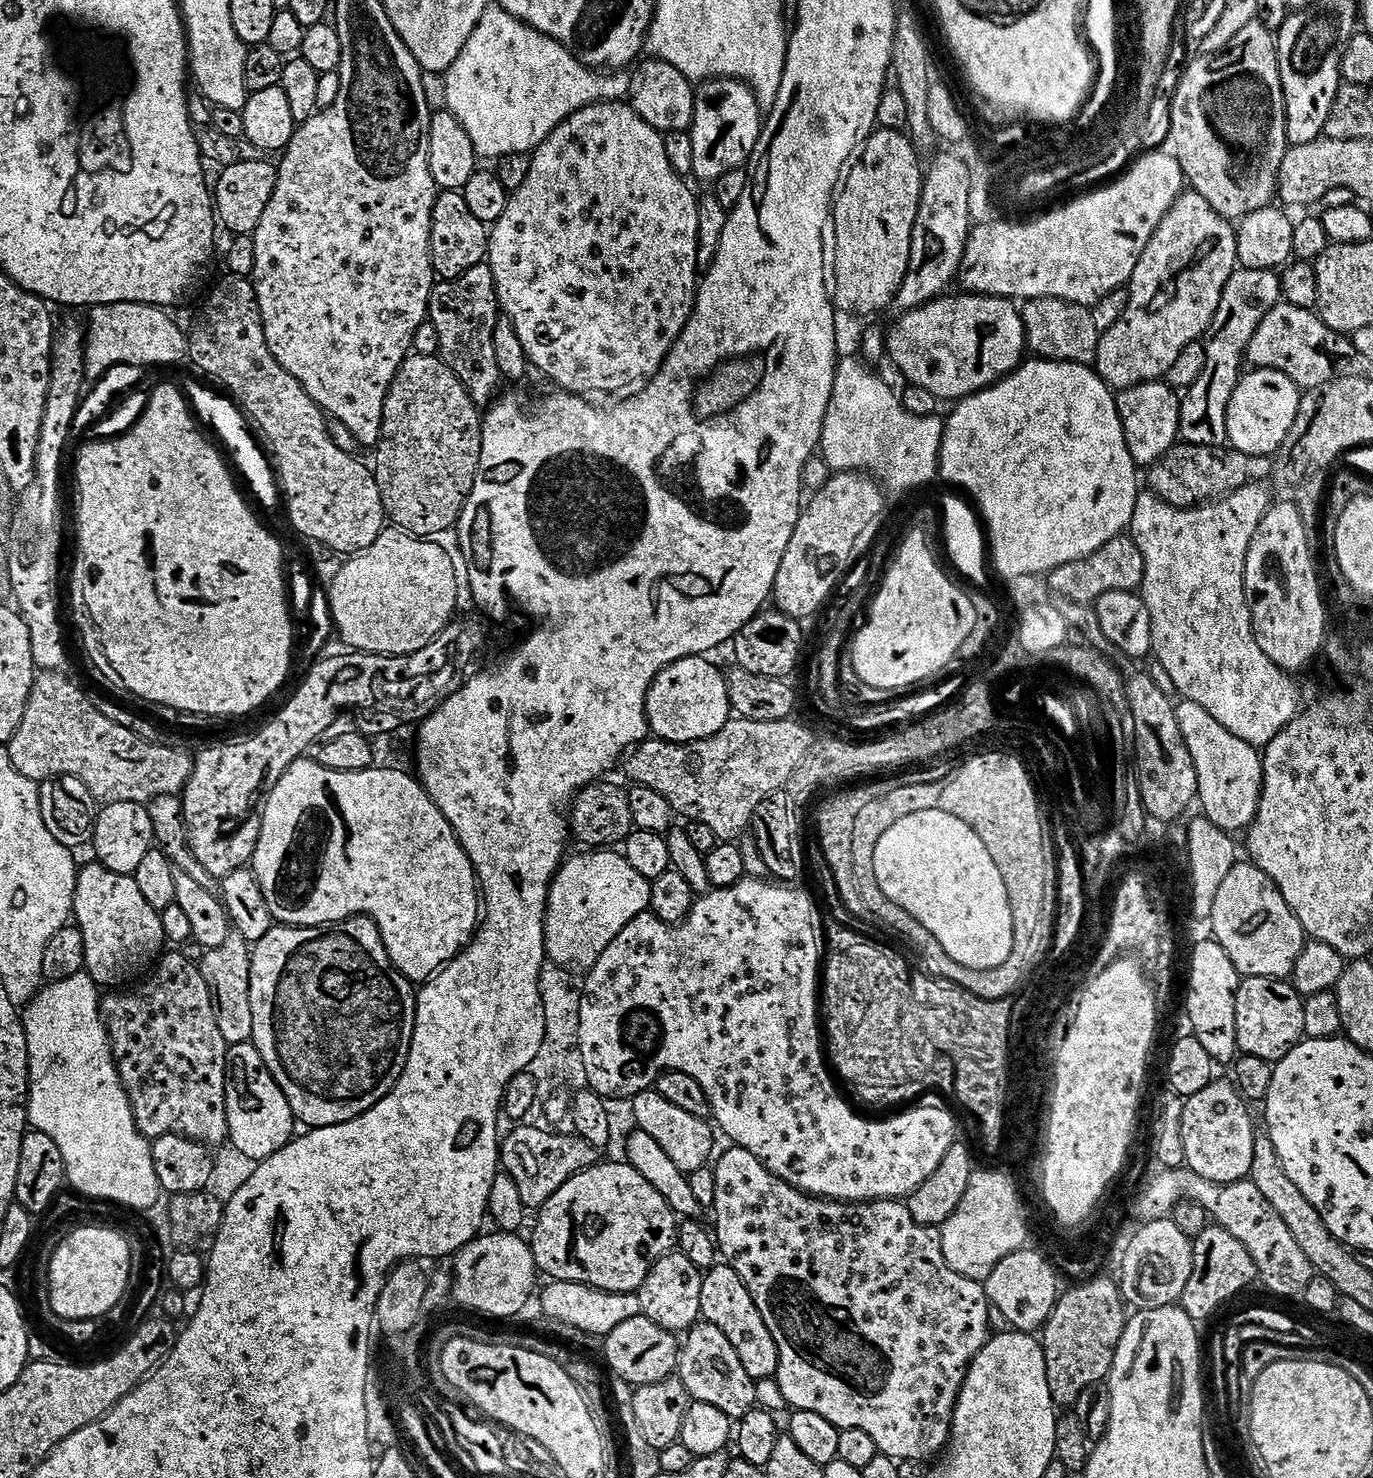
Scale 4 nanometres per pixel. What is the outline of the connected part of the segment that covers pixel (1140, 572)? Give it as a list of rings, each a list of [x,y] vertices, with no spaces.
[[[1131,535],[1115,536],[1102,550],[1090,554],[1085,560],[1058,566],[1047,573],[1047,587],[1053,592],[1064,594],[1074,603],[1091,605],[1102,594],[1111,592],[1136,592],[1144,583],[1144,555]]]

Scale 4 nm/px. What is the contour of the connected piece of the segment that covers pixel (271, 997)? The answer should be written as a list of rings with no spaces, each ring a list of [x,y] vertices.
[[[273,926],[252,948],[250,996],[254,996],[256,1006],[272,1006],[276,1058],[286,1084],[292,1088],[282,1090],[282,1094],[290,1102],[293,1117],[299,1123],[301,1120],[308,1130],[350,1122],[386,1098],[406,1066],[416,1025],[416,992],[412,981],[400,972],[375,964],[363,943],[336,931],[340,930],[316,936],[320,934],[315,928]]]

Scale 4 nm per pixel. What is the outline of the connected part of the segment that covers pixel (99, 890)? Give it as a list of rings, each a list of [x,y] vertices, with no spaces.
[[[98,862],[91,863],[79,869],[72,910],[75,927],[84,939],[87,975],[97,985],[105,986],[134,975],[143,964],[151,965],[161,955],[160,947],[166,944],[166,937],[161,913],[146,902],[134,876],[114,874]]]

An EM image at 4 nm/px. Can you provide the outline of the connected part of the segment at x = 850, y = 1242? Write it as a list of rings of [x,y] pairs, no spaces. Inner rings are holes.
[[[729,1147],[729,1152],[724,1152],[715,1161],[714,1169],[716,1177],[714,1178],[714,1202],[711,1207],[713,1213],[716,1212],[716,1232],[714,1228],[714,1240],[718,1245],[719,1255],[722,1257],[723,1263],[731,1265],[742,1278],[742,1282],[750,1290],[750,1294],[754,1298],[754,1302],[758,1306],[758,1310],[762,1314],[762,1318],[766,1322],[766,1326],[770,1330],[770,1334],[774,1338],[774,1342],[780,1351],[780,1365],[776,1368],[775,1382],[781,1388],[782,1394],[785,1396],[785,1402],[789,1409],[798,1412],[809,1412],[810,1414],[822,1414],[822,1418],[826,1418],[826,1422],[830,1422],[835,1428],[845,1429],[853,1428],[854,1430],[862,1430],[866,1434],[870,1434],[870,1438],[874,1438],[874,1446],[877,1453],[881,1456],[888,1456],[891,1460],[897,1462],[917,1461],[924,1462],[927,1456],[932,1456],[935,1452],[943,1453],[946,1445],[952,1435],[952,1415],[956,1412],[956,1401],[960,1398],[960,1392],[964,1389],[964,1379],[967,1376],[968,1367],[974,1362],[974,1358],[982,1350],[983,1346],[990,1339],[990,1331],[988,1332],[988,1312],[990,1313],[990,1305],[988,1302],[988,1293],[985,1285],[978,1280],[968,1280],[964,1276],[960,1276],[954,1270],[950,1270],[950,1266],[946,1262],[946,1258],[942,1254],[942,1238],[940,1237],[940,1228],[936,1226],[925,1226],[919,1224],[914,1217],[912,1211],[908,1209],[907,1203],[897,1202],[892,1198],[881,1198],[871,1202],[841,1202],[831,1198],[817,1198],[807,1192],[800,1191],[787,1184],[782,1178],[775,1176],[767,1166],[758,1158],[754,1158],[754,1154],[750,1154],[750,1150]]]

